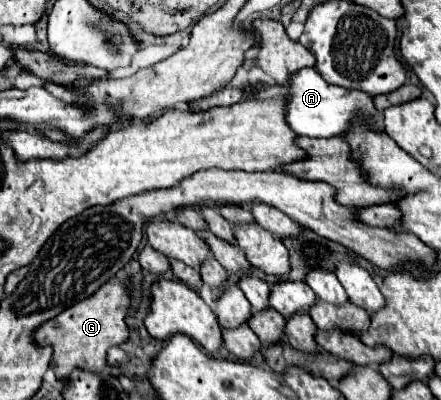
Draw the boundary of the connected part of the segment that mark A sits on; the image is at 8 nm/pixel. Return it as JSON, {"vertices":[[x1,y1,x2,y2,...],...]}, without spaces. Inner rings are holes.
{"vertices":[[303,68,295,76,291,76,291,86,287,86,289,106,287,106,287,124,299,136,309,138,333,138,349,132,349,126,355,120,365,120,369,128,375,132,385,132,383,114,375,108,373,96,367,96,361,90,347,90,341,86,331,86,317,74,313,68]]}

